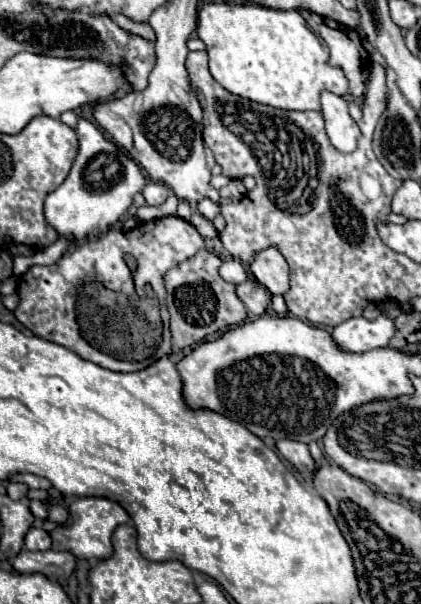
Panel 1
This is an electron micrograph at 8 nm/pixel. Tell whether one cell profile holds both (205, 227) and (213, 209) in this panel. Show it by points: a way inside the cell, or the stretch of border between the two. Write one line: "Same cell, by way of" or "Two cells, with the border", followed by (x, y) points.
Two cells, with the border (195, 207), (208, 220), (213, 221)

